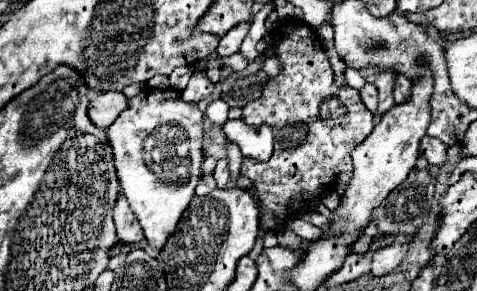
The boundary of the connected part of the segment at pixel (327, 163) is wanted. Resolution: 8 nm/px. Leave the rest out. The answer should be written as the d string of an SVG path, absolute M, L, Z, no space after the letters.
M288 19L274 33L272 43L280 61L280 73L268 77L258 99L242 109L242 121L248 125L270 125L274 131L274 155L268 161L244 157L240 173L252 179L260 195L260 223L264 231L280 231L286 227L288 213L298 215L310 209L314 197L322 197L334 189L340 173L352 171L352 149L356 149L374 129L374 115L364 107L360 95L352 87L338 87L328 55L314 35L312 27L302 21Z

